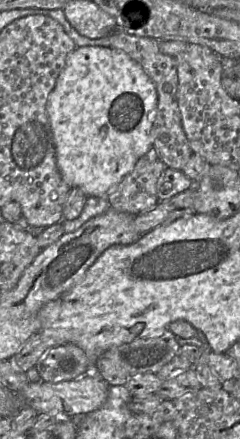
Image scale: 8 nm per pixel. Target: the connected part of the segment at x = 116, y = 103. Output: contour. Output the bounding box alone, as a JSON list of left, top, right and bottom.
[46,46,157,199]

